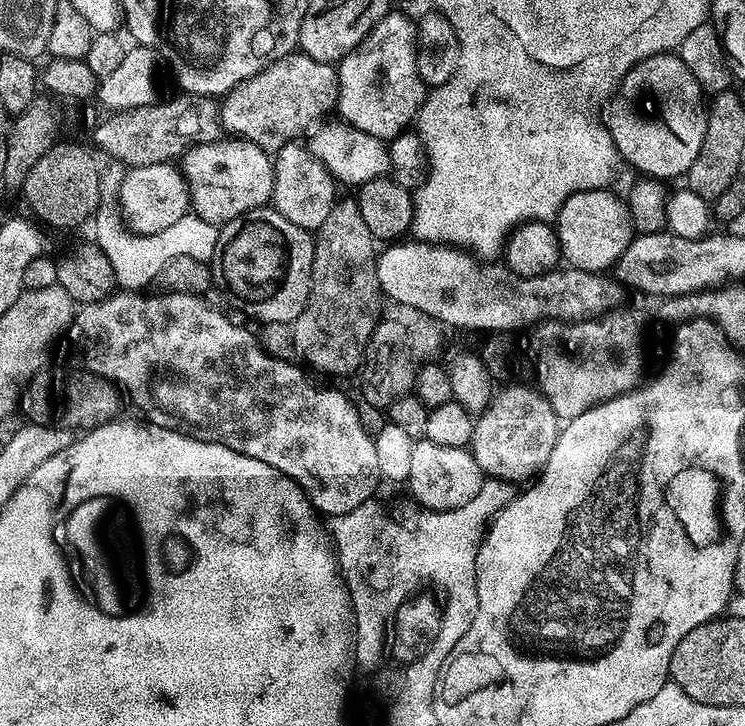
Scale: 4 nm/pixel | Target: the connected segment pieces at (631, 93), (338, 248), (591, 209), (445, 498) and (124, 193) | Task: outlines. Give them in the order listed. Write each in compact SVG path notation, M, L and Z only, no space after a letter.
M663 52L657 56L646 58L642 62L638 62L631 70L628 71L620 80L620 85L612 94L611 100L606 105L606 123L608 125L608 133L614 142L614 146L620 152L621 161L625 165L628 164L632 168L637 168L640 171L639 175L644 178L651 178L661 182L669 182L675 176L683 177L694 162L694 158L698 158L698 150L702 150L702 138L706 138L706 122L708 121L707 111L700 108L700 96L702 97L702 89L698 81L694 78L694 74L690 74L690 70L686 70L686 62L680 60L679 55L672 52Z
M337 199L334 210L330 210L326 222L322 222L315 233L314 243L316 253L312 263L312 289L302 314L298 314L298 318L291 323L294 330L294 352L297 357L301 356L299 359L309 369L317 368L328 376L348 376L351 372L353 375L359 373L364 363L364 348L374 326L382 318L382 293L376 278L378 244L370 234L370 226L366 226L366 221L362 218L359 199Z
M608 188L586 190L576 192L573 196L565 196L564 204L561 205L559 214L556 215L554 227L556 236L560 239L561 257L571 267L581 268L595 274L603 273L605 271L603 268L611 269L619 256L626 250L626 246L630 246L630 242L634 239L634 229L627 203L621 197L619 200Z
M426 439L414 442L410 474L406 481L411 497L427 511L449 512L470 502L481 492L485 476L476 460L465 448L438 446Z
M172 162L128 168L121 186L120 206L125 224L140 236L167 230L178 222L178 218L190 212L188 183L184 180L183 171Z

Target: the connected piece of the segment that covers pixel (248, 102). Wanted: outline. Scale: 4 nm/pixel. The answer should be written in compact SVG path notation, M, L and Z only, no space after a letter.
M297 50L295 52L291 52L289 56L284 56L280 60L276 60L266 70L256 74L254 78L250 78L246 82L242 82L236 88L232 88L230 91L228 91L228 95L223 97L222 103L220 104L220 121L223 124L223 127L227 129L227 131L228 128L230 131L232 131L229 133L231 133L233 137L239 138L241 140L248 140L254 146L258 146L259 148L261 148L263 152L275 154L282 146L286 146L287 144L299 141L301 139L300 135L302 135L304 131L306 131L305 133L307 133L313 126L319 125L321 121L323 121L325 117L329 115L329 113L327 114L327 112L330 111L331 108L333 111L333 109L337 107L339 98L340 73L338 71L337 65L327 64L326 62L318 62L314 58L310 58L304 52Z

